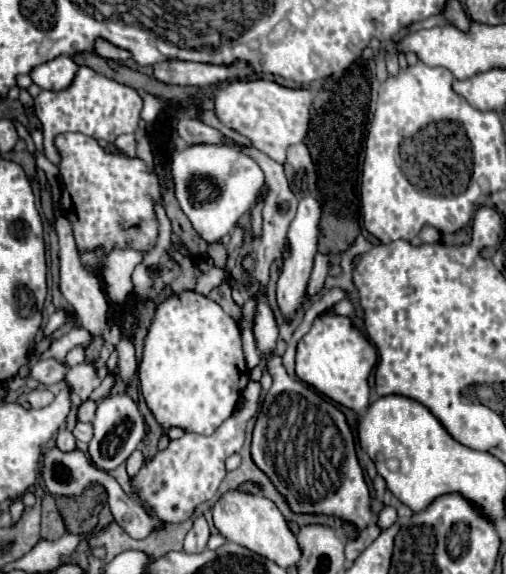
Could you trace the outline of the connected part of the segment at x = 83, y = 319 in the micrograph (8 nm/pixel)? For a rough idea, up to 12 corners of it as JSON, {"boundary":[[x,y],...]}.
{"boundary":[[56,219],[60,291],[92,337],[108,325],[106,293],[82,265],[72,225]]}

